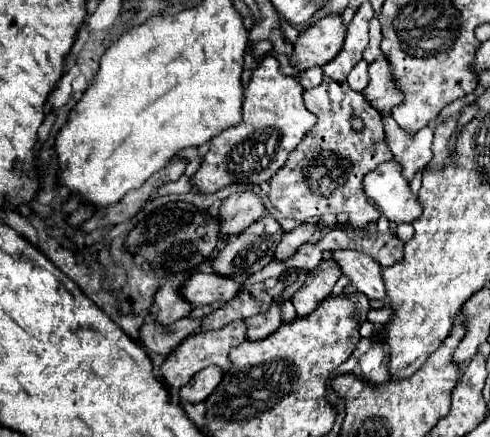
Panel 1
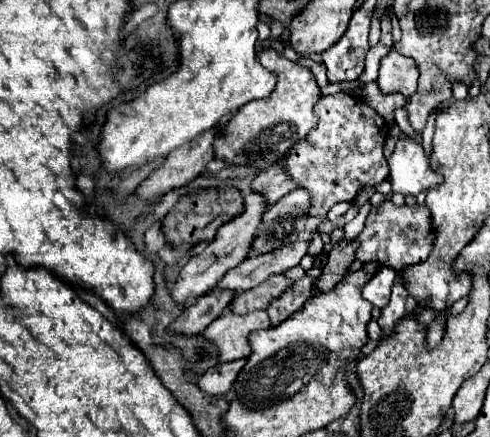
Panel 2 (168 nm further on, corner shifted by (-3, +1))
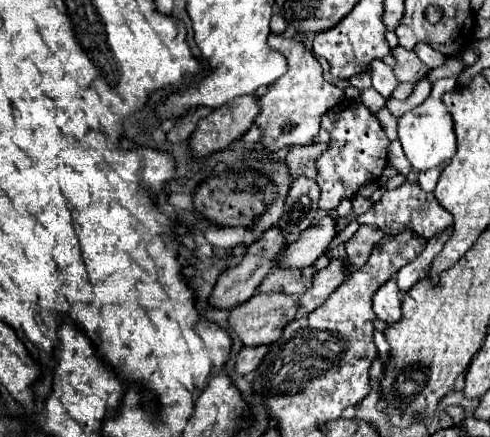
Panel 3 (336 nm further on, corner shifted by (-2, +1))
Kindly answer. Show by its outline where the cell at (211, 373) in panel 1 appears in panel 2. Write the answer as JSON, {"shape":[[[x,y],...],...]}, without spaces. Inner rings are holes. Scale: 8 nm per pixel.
{"shape":[[[240,359],[240,361],[230,361],[230,363],[218,363],[216,367],[208,369],[198,379],[200,391],[204,391],[208,395],[224,395],[224,393],[228,393],[228,389],[232,387],[238,371],[244,367],[244,363],[246,363],[246,359]]]}

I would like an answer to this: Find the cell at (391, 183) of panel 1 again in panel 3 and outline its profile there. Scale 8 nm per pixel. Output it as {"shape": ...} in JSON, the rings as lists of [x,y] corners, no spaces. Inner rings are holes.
{"shape":[[[459,75],[439,79],[439,81],[433,85],[433,91],[431,91],[431,95],[425,99],[425,103],[421,103],[421,105],[417,105],[415,109],[407,111],[407,113],[399,119],[399,125],[397,125],[399,139],[401,139],[401,145],[403,145],[403,151],[405,151],[407,159],[409,159],[411,165],[413,165],[413,171],[425,171],[425,169],[431,169],[431,167],[441,167],[443,161],[447,161],[447,159],[451,159],[451,157],[455,155],[457,143],[455,143],[453,119],[451,119],[449,109],[447,109],[445,103],[441,101],[441,97],[443,97],[445,91],[451,91],[451,89],[457,85],[458,77]]]}

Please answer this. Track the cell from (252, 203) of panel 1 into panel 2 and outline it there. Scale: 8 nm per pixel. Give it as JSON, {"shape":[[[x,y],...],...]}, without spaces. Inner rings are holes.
{"shape":[[[276,165],[262,171],[252,183],[252,191],[260,193],[268,205],[276,203],[280,197],[288,195],[296,187],[298,185],[294,185],[292,179],[284,173],[284,167],[276,167]]]}

